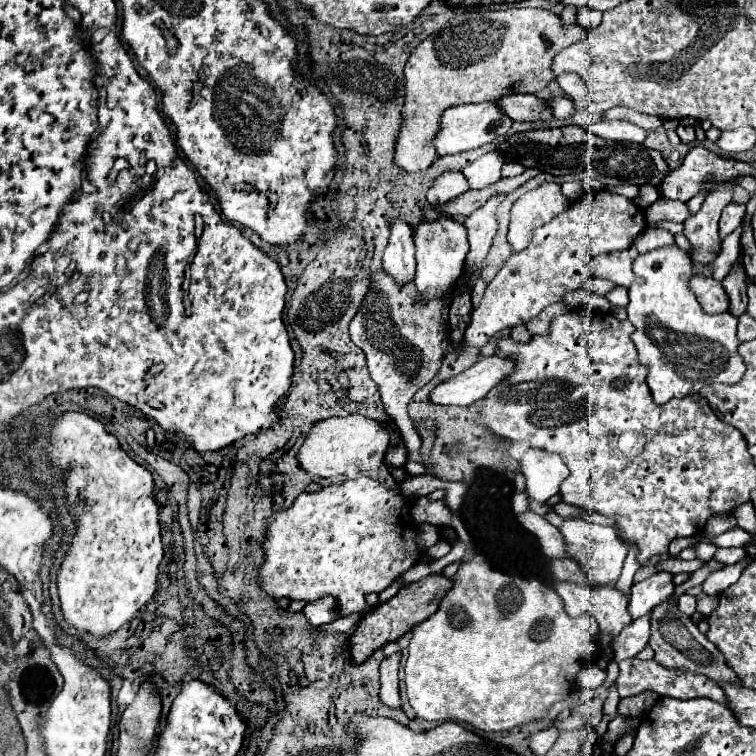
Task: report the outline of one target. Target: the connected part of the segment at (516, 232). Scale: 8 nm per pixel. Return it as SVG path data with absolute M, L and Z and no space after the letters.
M542 184L520 196L510 212L508 242L514 250L522 250L532 238L534 226L544 226L560 212L568 210L568 200L560 192L560 184Z

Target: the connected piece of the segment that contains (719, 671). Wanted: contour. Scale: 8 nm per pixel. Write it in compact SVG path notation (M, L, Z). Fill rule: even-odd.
M670 596L664 602L660 602L652 612L650 612L650 622L652 622L652 636L648 640L648 646L654 650L654 660L660 662L662 666L668 668L678 668L678 670L692 670L698 674L704 674L712 678L714 682L720 682L720 678L732 678L732 682L740 684L736 674L724 666L724 656L708 642L708 638L698 630L698 626L690 620L690 616L682 614L678 610L678 598Z

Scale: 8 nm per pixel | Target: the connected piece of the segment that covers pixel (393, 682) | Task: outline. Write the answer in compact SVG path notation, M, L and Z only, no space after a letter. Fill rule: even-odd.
M400 652L394 654L392 658L386 658L380 666L380 702L390 708L400 708L398 668L400 668Z

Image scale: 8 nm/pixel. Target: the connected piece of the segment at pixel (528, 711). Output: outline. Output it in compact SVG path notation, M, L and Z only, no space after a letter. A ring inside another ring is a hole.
M468 552L460 560L460 568L452 578L452 588L440 600L440 606L438 606L436 614L432 614L430 618L420 622L412 630L412 640L408 644L408 660L406 660L406 666L404 666L406 694L408 694L408 702L414 708L414 712L424 720L466 722L466 724L470 724L478 730L484 730L484 732L512 730L514 726L522 726L526 722L540 720L554 702L558 702L566 694L570 694L578 686L576 678L582 670L582 662L592 662L594 654L598 654L598 622L596 622L596 618L592 618L590 614L580 614L576 618L568 616L560 598L558 598L558 594L550 586L544 586L536 578L520 578L520 576L510 576L510 574L498 572L498 570L488 566L488 562L484 560L484 556L480 552Z

